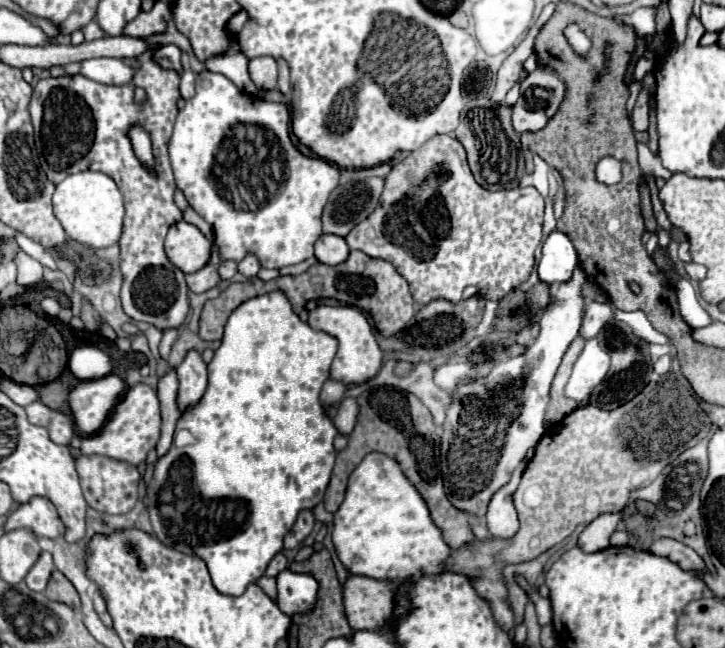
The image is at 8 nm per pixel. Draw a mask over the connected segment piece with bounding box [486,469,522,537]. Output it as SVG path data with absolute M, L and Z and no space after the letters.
M518 469L510 483L506 483L502 489L498 489L488 505L488 513L486 513L486 523L488 529L494 537L514 537L516 531L520 529L518 517L516 517L516 509L514 509L514 501L512 495L518 487L522 469Z

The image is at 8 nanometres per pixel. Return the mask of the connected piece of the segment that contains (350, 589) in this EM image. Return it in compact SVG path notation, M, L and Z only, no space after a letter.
M348 573L344 581L344 611L354 631L380 631L386 623L392 625L398 583Z

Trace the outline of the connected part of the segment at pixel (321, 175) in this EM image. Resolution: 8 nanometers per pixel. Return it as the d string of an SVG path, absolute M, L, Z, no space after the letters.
M202 71L196 77L196 95L178 111L168 143L176 185L184 191L194 211L214 229L214 243L222 261L242 261L254 255L262 267L280 269L302 263L314 255L314 243L322 235L320 215L328 195L336 189L340 167L324 159L302 155L288 135L290 113L284 103L270 103L242 93L224 75Z

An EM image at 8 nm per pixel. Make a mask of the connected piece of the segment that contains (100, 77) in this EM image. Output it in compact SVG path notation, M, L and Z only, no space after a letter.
M94 57L80 61L80 73L92 81L106 85L124 85L134 75L134 67L130 67L122 59L114 57Z

